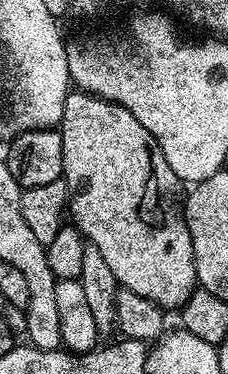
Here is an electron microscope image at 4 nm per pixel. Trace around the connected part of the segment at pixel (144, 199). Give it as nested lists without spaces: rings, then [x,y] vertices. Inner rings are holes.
[[[76,89],[70,90],[69,95],[65,98],[59,130],[63,137],[63,169],[65,170],[63,178],[69,184],[70,193],[67,211],[77,230],[88,242],[95,245],[95,249],[99,249],[100,255],[107,260],[107,266],[111,269],[111,273],[115,273],[120,286],[131,289],[131,293],[139,293],[139,297],[147,297],[147,301],[155,301],[155,305],[159,305],[162,309],[184,307],[186,301],[191,297],[191,293],[198,290],[195,253],[191,245],[191,233],[187,229],[185,220],[185,201],[181,178],[175,173],[175,169],[171,169],[171,165],[167,165],[167,157],[163,153],[163,149],[159,149],[155,137],[151,137],[151,133],[147,133],[147,129],[143,129],[143,125],[139,125],[139,121],[135,121],[135,117],[127,109],[123,109],[117,103],[101,99],[97,95],[88,95],[86,91]]]

